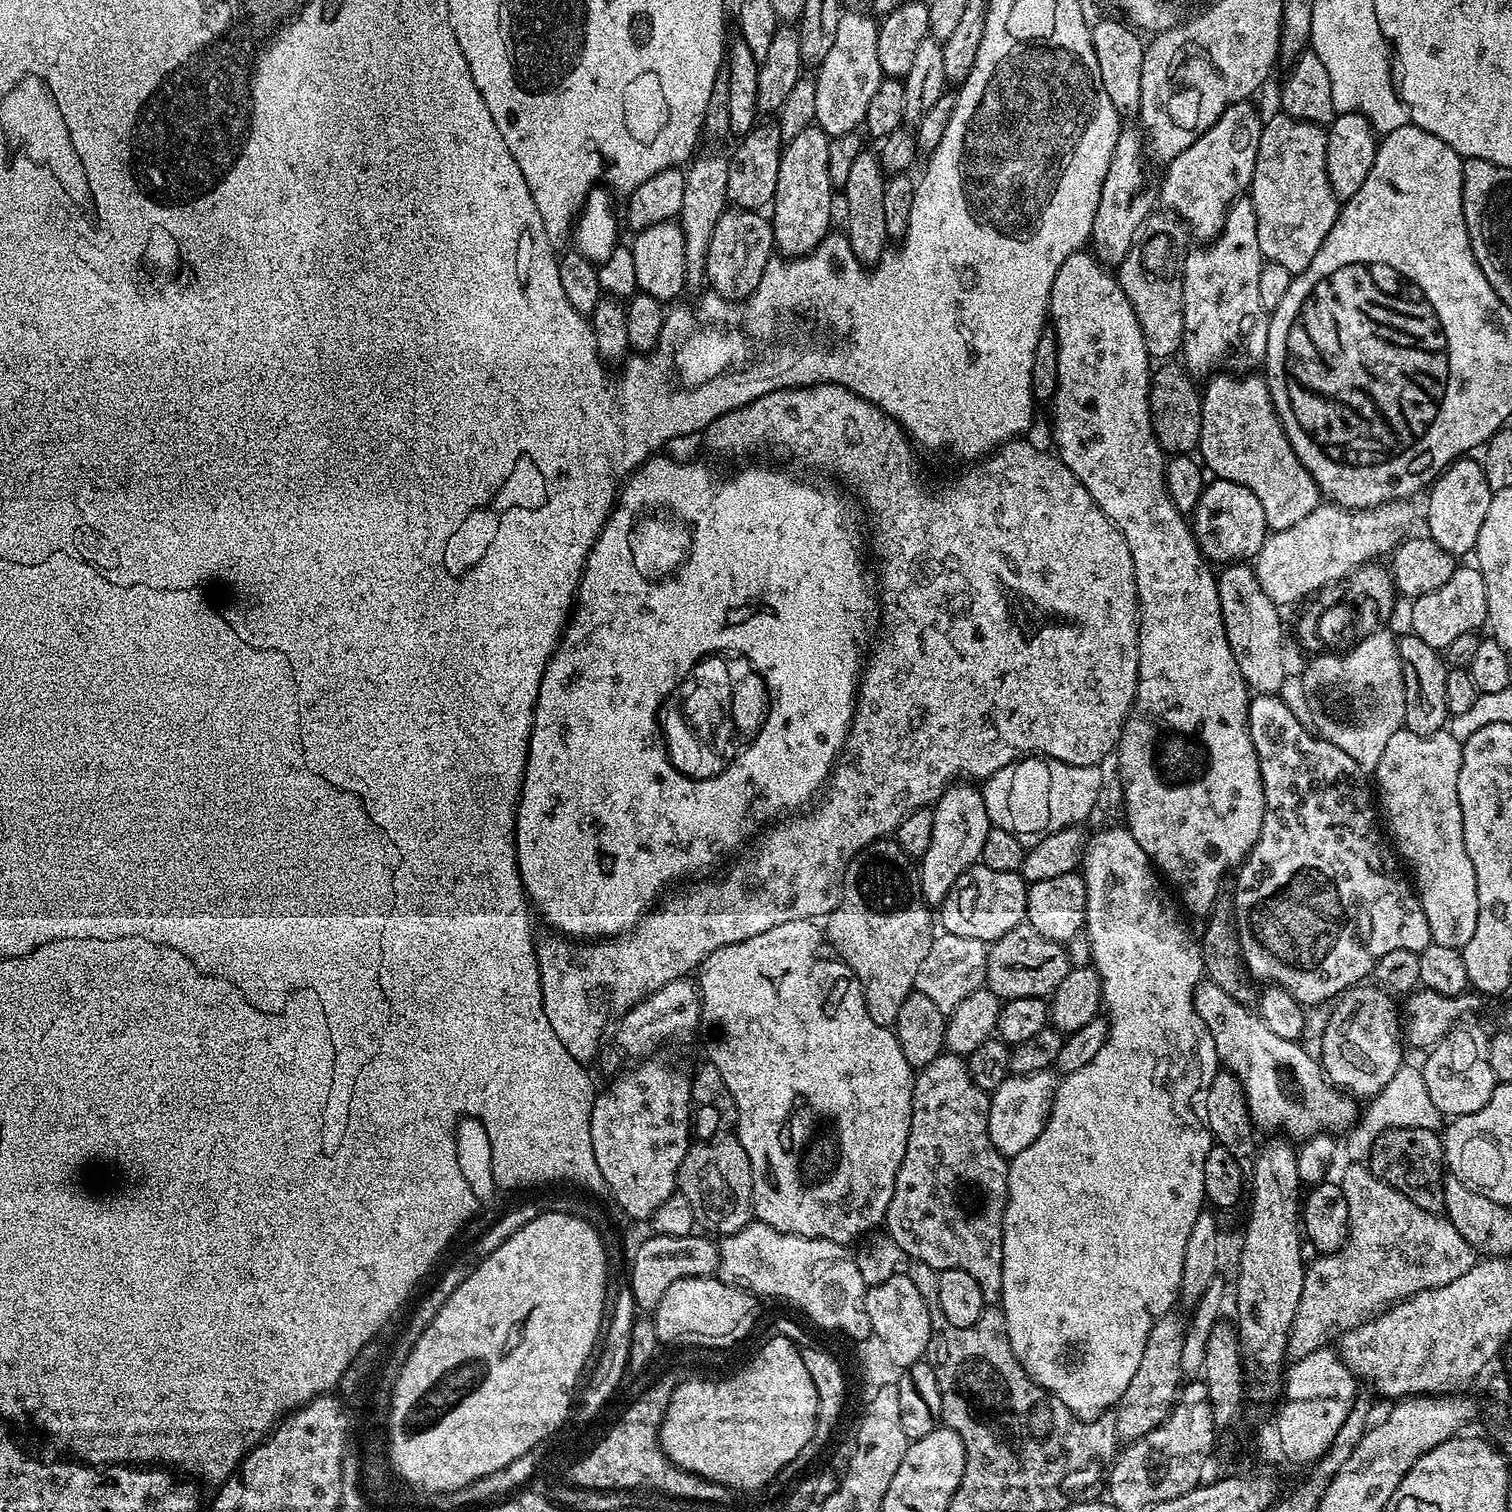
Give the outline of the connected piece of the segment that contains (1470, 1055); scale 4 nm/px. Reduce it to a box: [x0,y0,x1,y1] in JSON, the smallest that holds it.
[1422,1025,1498,1118]

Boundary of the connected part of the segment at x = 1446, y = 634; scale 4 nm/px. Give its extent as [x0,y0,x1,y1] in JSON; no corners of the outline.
[1411,566,1488,650]

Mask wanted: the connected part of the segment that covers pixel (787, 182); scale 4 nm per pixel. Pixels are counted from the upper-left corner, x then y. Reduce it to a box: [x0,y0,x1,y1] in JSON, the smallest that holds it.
[770,127,832,258]

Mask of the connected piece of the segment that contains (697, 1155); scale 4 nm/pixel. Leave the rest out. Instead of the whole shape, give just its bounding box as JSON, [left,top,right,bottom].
[676,1136,753,1238]

